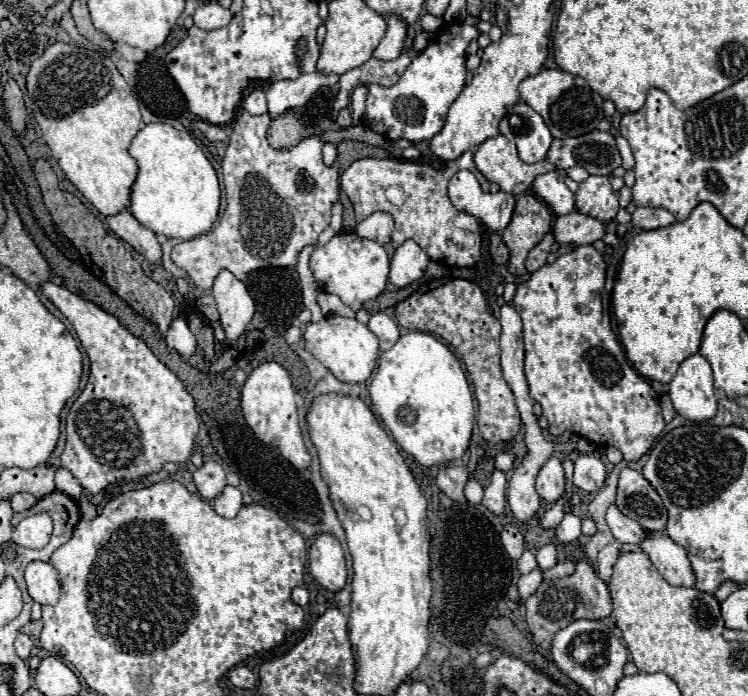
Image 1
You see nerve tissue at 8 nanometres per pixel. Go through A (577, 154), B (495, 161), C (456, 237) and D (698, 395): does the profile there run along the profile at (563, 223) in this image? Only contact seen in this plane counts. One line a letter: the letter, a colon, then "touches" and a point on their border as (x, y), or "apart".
A: apart
B: apart
C: apart
D: apart

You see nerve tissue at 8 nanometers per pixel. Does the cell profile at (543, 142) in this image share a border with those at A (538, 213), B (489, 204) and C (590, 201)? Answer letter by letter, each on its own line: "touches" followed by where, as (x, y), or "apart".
A: apart
B: apart
C: apart

